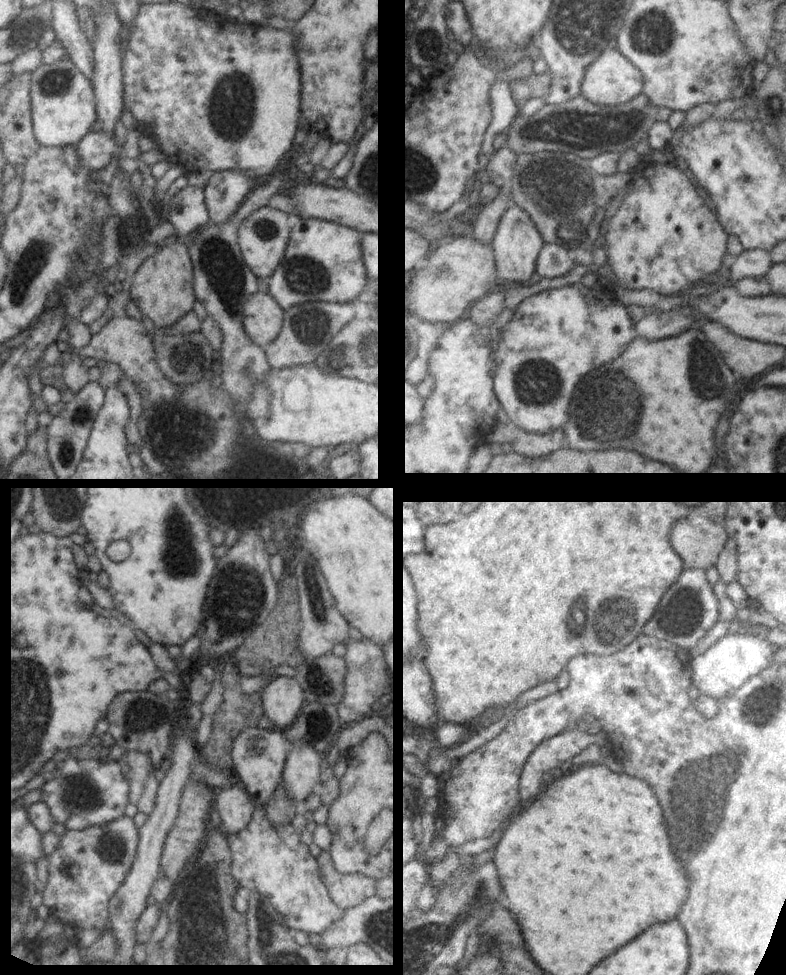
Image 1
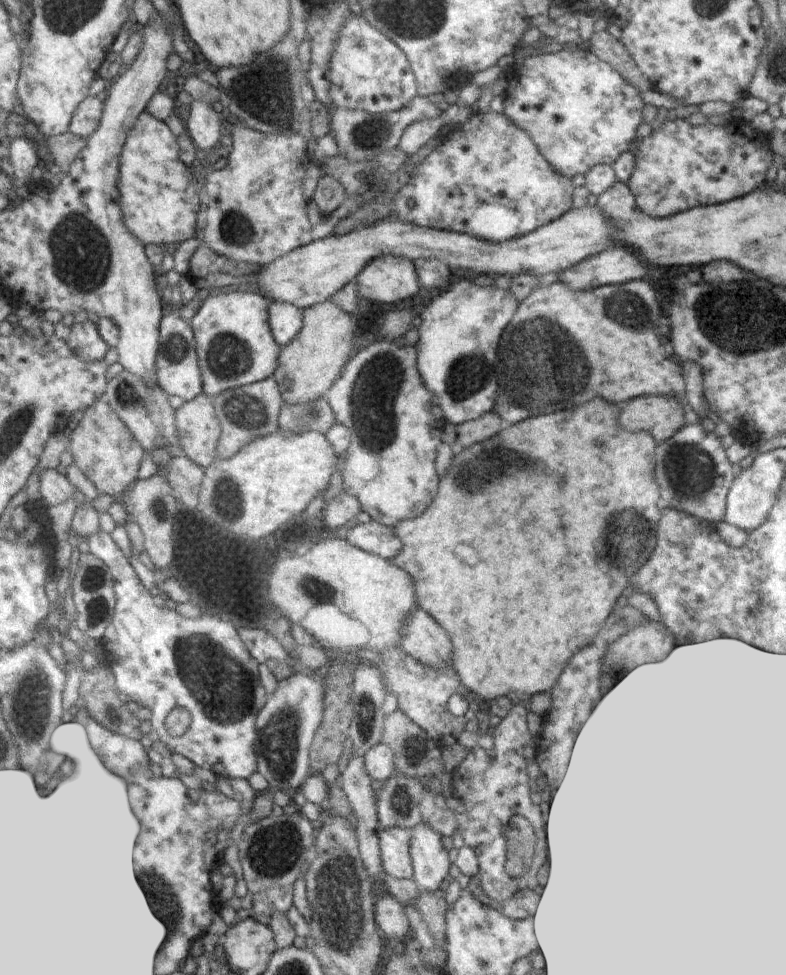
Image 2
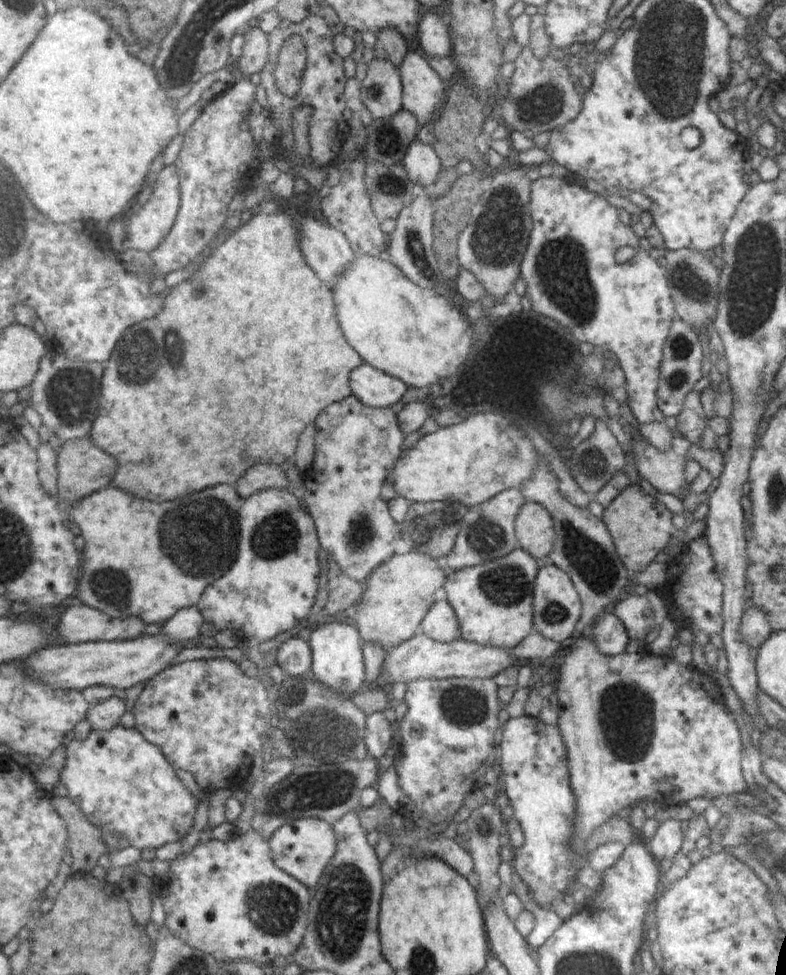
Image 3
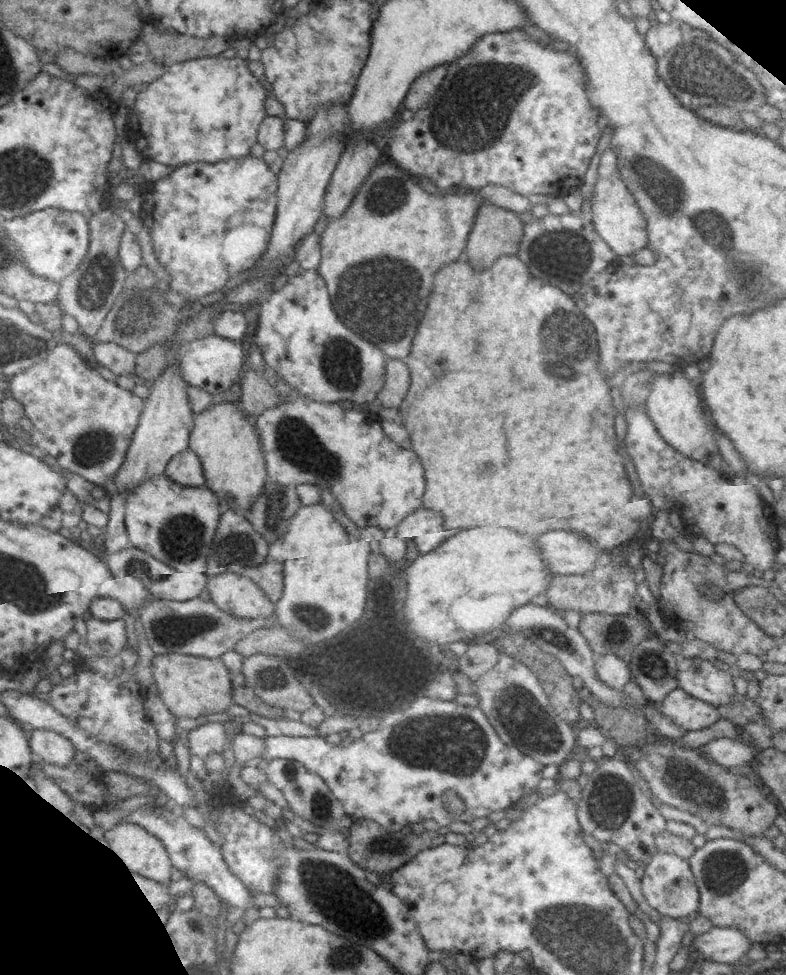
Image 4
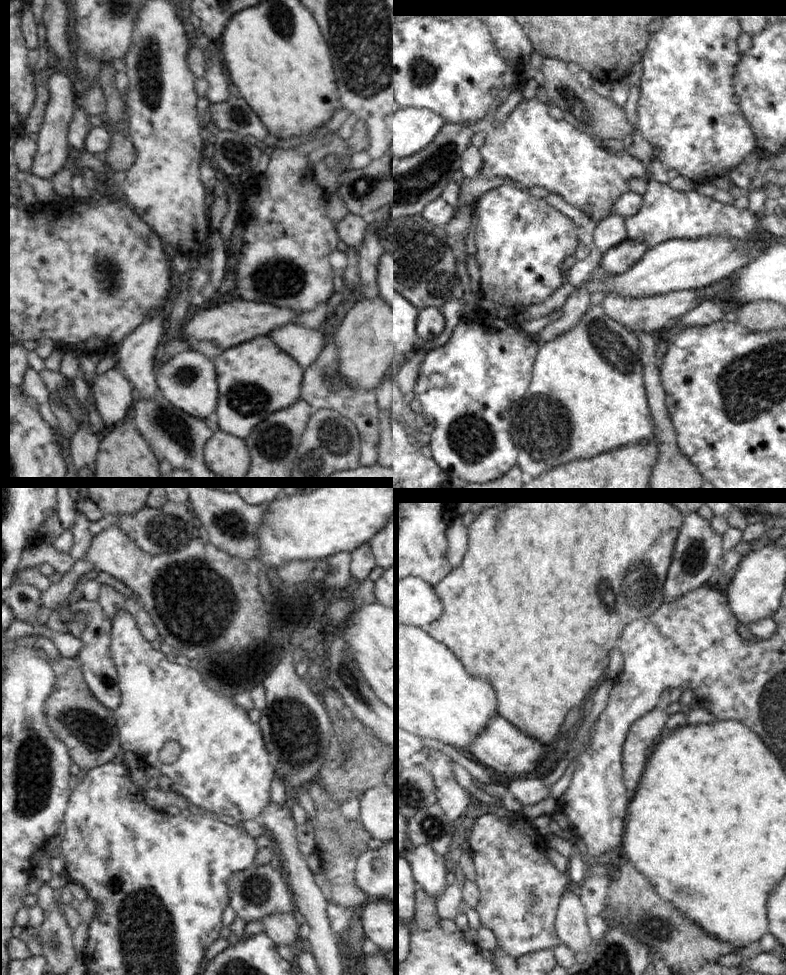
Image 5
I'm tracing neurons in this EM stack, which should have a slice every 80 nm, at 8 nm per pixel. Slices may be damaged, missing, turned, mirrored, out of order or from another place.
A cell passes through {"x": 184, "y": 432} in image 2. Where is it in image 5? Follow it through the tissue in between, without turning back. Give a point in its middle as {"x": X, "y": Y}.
{"x": 228, "y": 457}

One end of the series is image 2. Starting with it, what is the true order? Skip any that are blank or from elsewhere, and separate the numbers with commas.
2, 4, 3, 1, 5

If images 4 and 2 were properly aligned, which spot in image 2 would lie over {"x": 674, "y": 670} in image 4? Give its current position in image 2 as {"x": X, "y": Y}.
{"x": 420, "y": 814}

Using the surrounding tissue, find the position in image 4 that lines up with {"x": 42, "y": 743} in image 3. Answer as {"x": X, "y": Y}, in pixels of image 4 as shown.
{"x": 275, "y": 61}

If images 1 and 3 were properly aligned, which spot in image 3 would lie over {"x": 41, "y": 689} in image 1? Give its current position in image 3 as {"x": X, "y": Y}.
{"x": 653, "y": 97}

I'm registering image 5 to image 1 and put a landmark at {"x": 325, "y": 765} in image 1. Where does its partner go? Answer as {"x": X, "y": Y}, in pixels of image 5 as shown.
{"x": 452, "y": 868}

